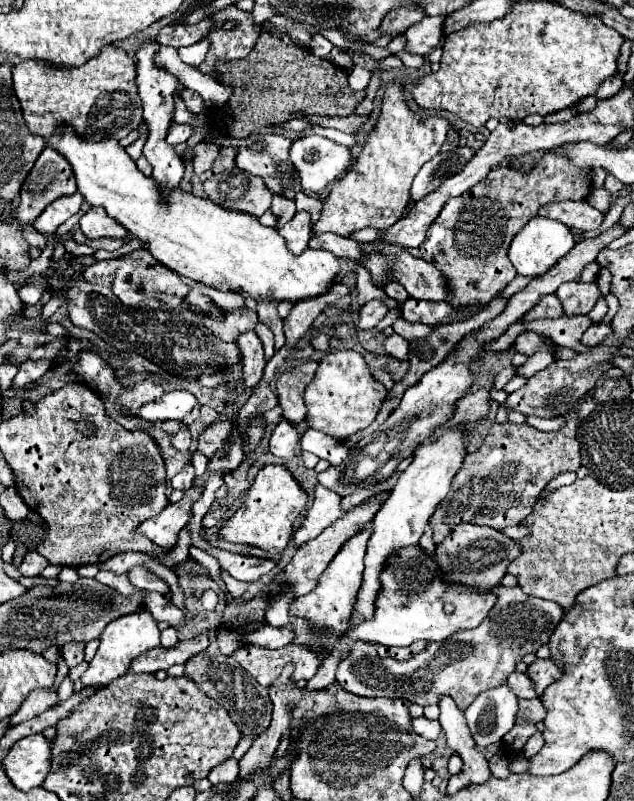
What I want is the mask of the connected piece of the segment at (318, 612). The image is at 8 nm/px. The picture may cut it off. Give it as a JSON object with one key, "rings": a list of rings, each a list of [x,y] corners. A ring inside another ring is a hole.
{"rings":[[[369,521],[357,535],[347,539],[339,553],[333,557],[329,567],[323,571],[319,585],[305,597],[299,597],[291,607],[291,613],[299,613],[299,617],[307,617],[313,625],[329,625],[333,633],[343,633],[343,621],[351,615],[351,605],[355,603],[355,593],[359,591],[359,577],[363,573],[363,557],[367,549],[367,541],[373,533],[373,521]]]}

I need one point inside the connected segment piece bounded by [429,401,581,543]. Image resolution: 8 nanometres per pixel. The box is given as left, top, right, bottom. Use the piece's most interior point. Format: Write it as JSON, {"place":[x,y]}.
{"place":[496,486]}

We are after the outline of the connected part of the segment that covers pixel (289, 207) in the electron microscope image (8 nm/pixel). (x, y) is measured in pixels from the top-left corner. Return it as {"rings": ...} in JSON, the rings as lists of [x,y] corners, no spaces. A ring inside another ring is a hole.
{"rings":[[[275,195],[273,197],[273,205],[271,205],[271,211],[279,217],[279,223],[277,223],[277,229],[283,227],[287,221],[293,219],[293,215],[297,213],[295,209],[295,203],[283,195]]]}

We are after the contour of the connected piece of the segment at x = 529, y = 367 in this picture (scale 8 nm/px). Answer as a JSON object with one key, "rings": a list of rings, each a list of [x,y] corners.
{"rings":[[[539,349],[537,353],[533,353],[533,355],[517,369],[515,375],[529,379],[529,377],[533,377],[537,371],[545,369],[547,365],[551,365],[551,361],[553,361],[553,355],[551,355],[549,351],[545,351],[545,349]]]}

